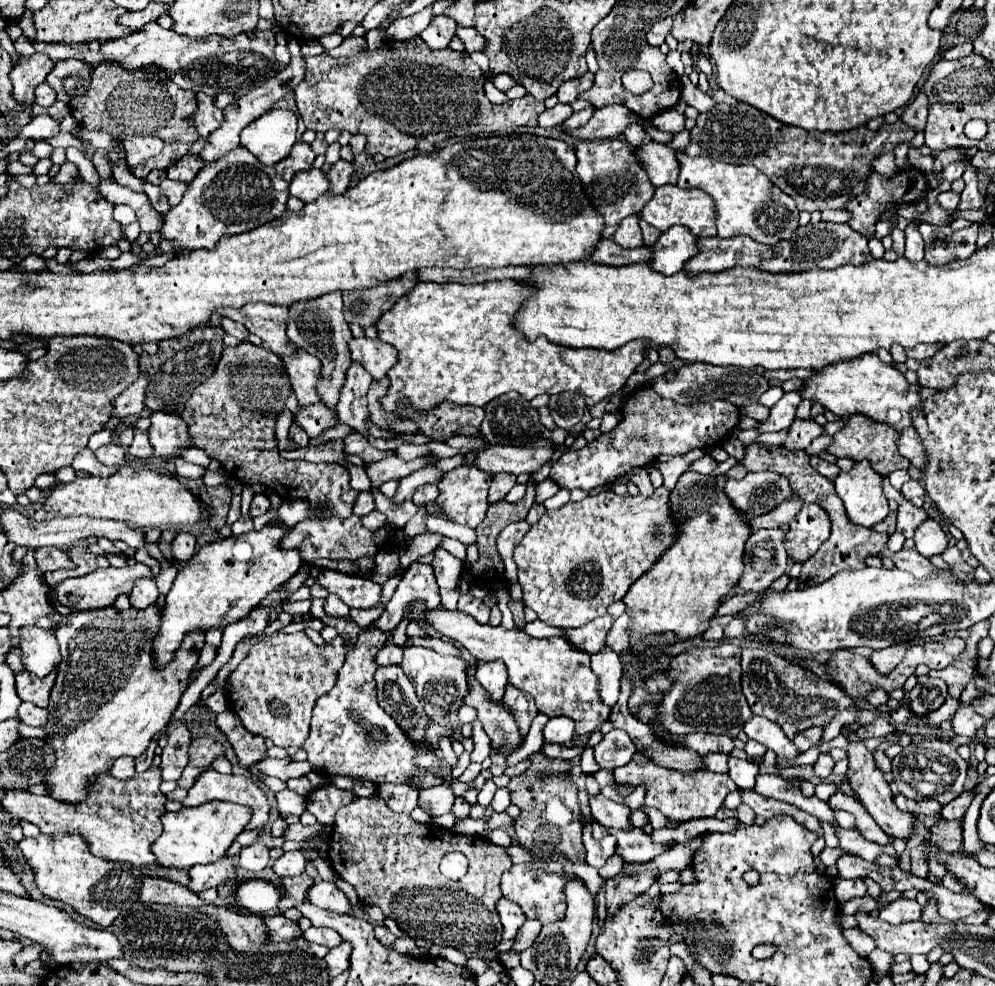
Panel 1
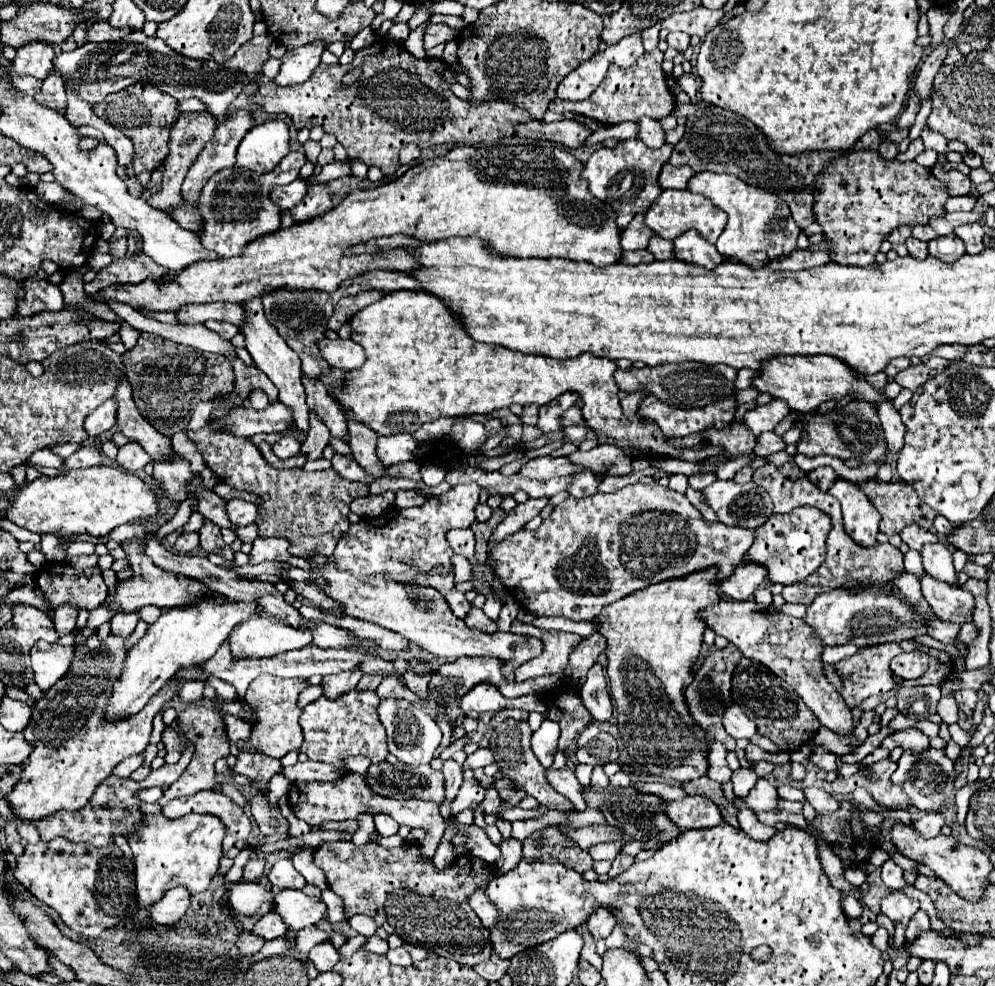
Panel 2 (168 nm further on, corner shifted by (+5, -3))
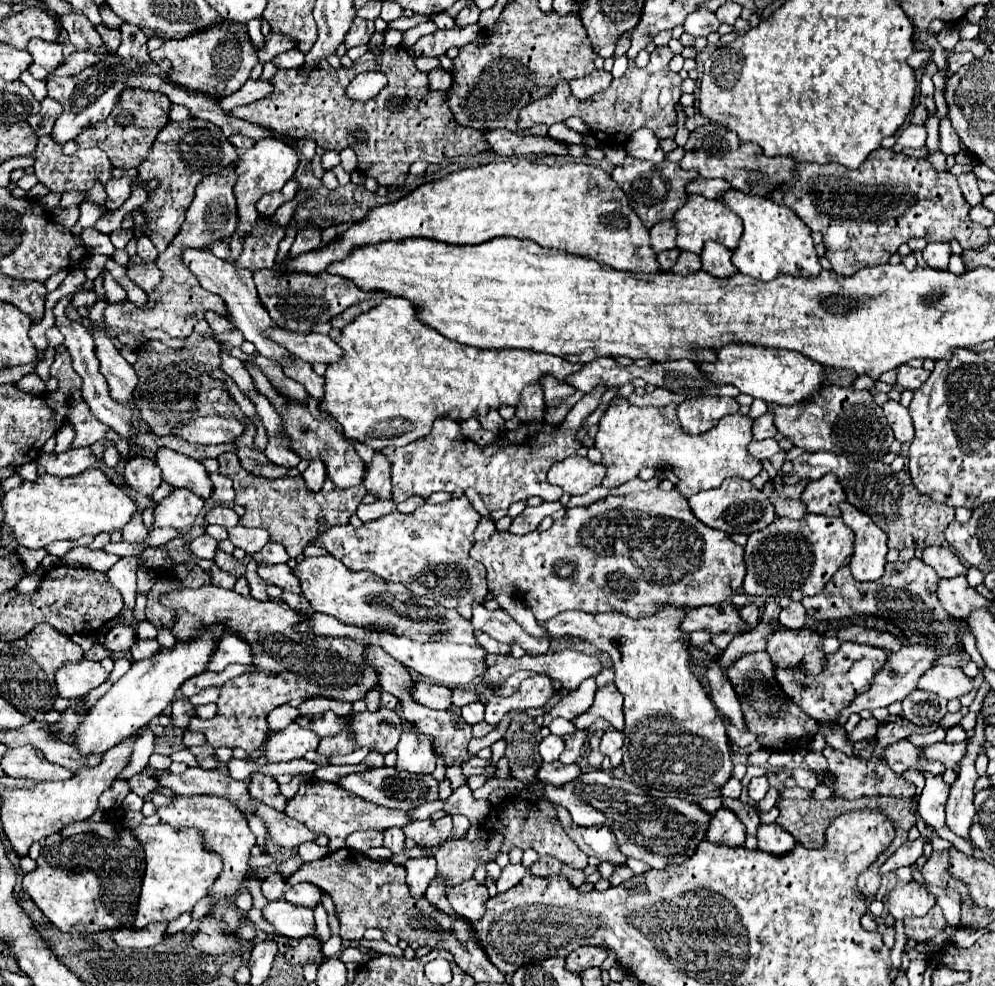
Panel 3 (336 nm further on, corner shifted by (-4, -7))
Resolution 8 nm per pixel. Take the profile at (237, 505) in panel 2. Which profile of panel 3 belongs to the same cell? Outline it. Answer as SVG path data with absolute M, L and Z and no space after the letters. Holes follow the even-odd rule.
M214 506L208 514L206 514L206 522L208 524L220 524L224 528L232 528L240 522L240 516L226 506Z

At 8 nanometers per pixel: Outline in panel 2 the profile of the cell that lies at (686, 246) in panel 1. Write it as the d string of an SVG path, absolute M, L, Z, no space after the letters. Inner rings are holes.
M689 230L675 238L675 258L681 262L697 264L703 268L717 268L723 262L723 256L717 252L715 244L699 236L699 232Z

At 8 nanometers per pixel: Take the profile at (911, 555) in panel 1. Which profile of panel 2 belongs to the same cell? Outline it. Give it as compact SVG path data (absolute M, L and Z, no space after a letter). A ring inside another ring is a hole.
M927 574L921 578L921 590L925 600L941 620L955 624L973 622L973 594L965 592L959 586L953 588L945 582L935 582L935 578L927 578Z

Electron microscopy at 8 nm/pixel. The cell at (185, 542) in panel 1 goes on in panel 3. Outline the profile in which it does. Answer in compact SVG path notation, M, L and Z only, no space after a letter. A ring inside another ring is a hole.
M202 534L198 538L194 538L190 544L188 544L190 552L198 558L206 558L206 560L212 560L214 558L214 552L218 548L218 542L214 538L210 538L208 534Z

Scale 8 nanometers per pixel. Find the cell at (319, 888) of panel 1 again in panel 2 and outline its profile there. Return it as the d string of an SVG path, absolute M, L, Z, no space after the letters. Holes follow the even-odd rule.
M281 890L273 898L273 912L281 916L289 930L297 932L323 920L325 904L321 898L309 898L301 890Z

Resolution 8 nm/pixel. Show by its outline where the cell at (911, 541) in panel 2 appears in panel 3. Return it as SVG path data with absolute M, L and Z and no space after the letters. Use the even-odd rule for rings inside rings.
M928 546L922 552L922 560L930 564L942 578L952 578L966 572L964 564L960 564L960 558L950 550L950 546Z

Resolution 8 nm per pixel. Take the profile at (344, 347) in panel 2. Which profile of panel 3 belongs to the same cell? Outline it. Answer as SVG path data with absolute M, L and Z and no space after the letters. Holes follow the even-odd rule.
M272 328L266 336L278 344L282 344L292 356L308 362L308 364L332 364L344 356L344 350L324 334L292 334L282 328Z

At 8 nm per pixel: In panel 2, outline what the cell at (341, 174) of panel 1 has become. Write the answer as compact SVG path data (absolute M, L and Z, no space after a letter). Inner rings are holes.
M315 184L305 194L305 198L291 210L291 216L293 216L295 224L301 224L301 222L309 222L317 216L323 216L331 208L333 206L331 206L331 200L329 200L329 194L327 194L327 186L325 184Z

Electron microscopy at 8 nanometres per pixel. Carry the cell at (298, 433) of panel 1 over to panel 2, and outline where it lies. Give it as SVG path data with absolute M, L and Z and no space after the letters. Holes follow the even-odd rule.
M283 434L275 444L271 444L271 450L273 450L273 454L275 454L277 458L291 458L291 456L299 454L299 446L301 446L301 444L299 444L293 436Z

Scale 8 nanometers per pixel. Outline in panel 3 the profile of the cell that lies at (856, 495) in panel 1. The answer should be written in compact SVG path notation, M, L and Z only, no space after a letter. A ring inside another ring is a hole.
M840 502L842 520L854 532L854 554L850 560L852 576L860 582L874 582L882 576L886 564L886 534L868 514L860 514L850 502Z

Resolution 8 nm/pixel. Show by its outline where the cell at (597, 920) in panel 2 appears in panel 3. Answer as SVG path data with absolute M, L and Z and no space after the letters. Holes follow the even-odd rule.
M582 946L576 948L572 954L568 954L566 964L570 970L584 970L590 966L600 966L608 958L608 950L604 946Z

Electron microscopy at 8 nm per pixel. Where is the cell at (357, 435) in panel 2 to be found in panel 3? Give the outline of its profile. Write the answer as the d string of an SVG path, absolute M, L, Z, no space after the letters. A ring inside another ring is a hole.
M380 450L374 452L374 458L366 470L366 478L364 478L364 486L370 494L380 496L380 500L388 500L390 492L392 492L392 484L390 484L390 470L388 470L388 458L384 458L384 454Z

